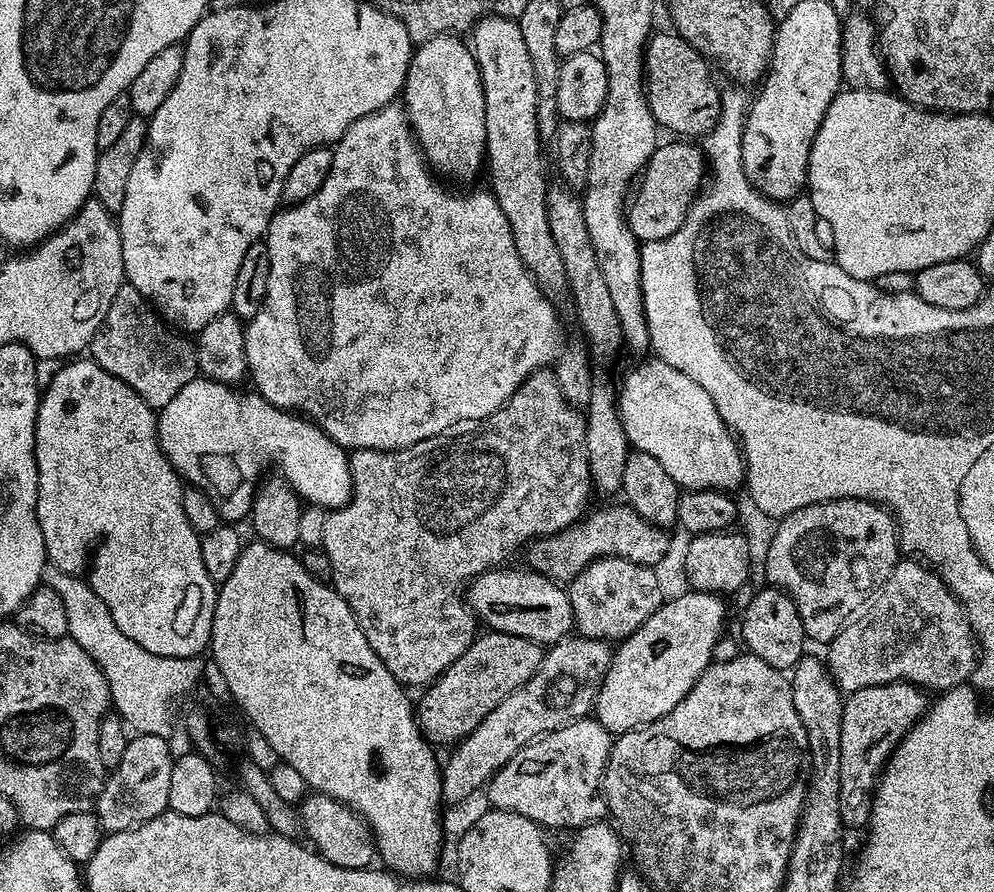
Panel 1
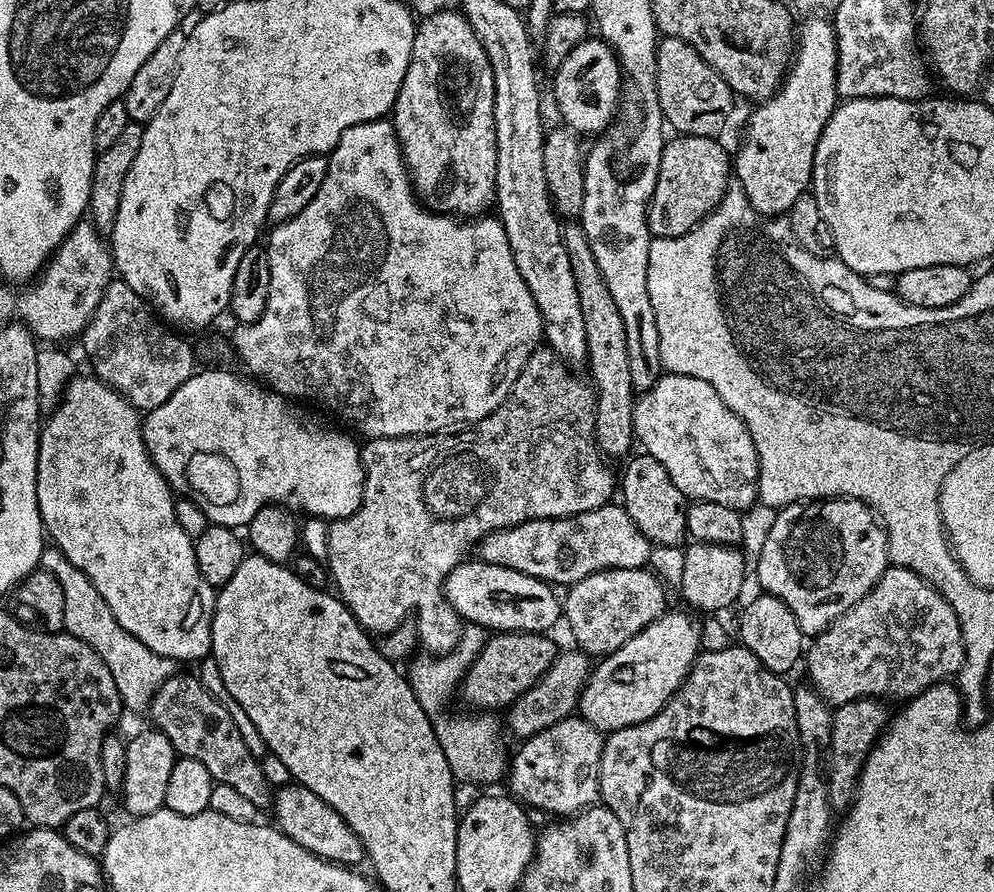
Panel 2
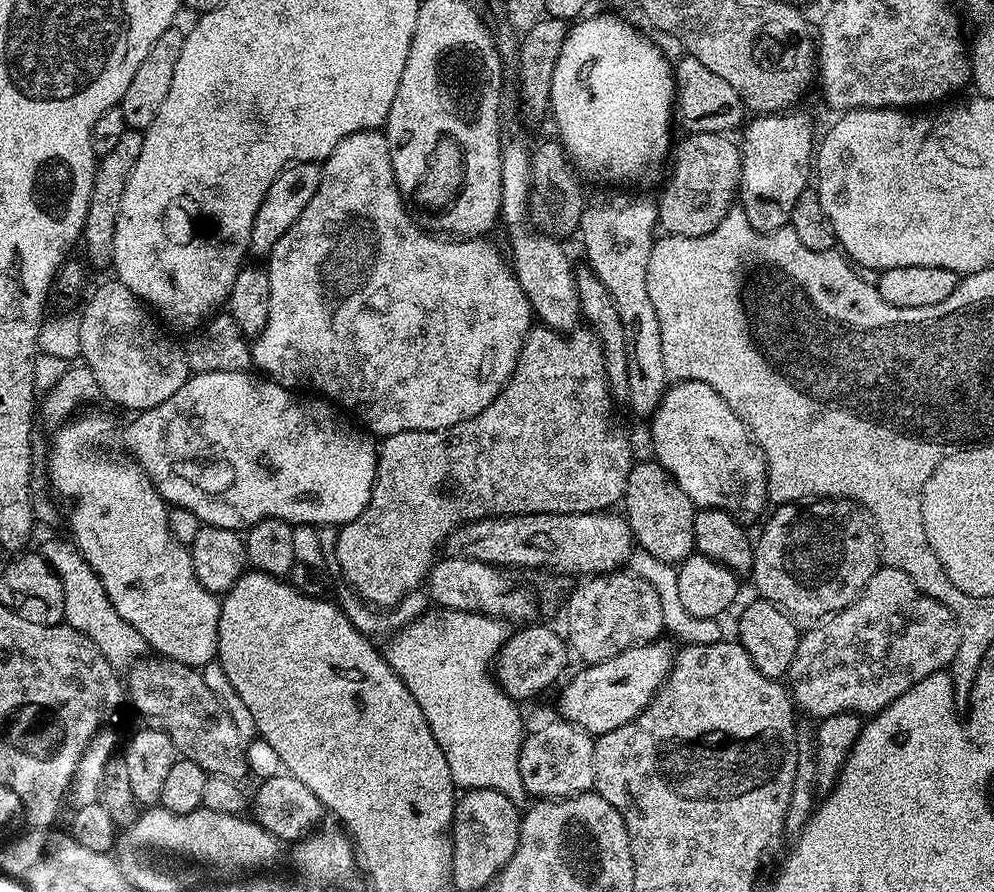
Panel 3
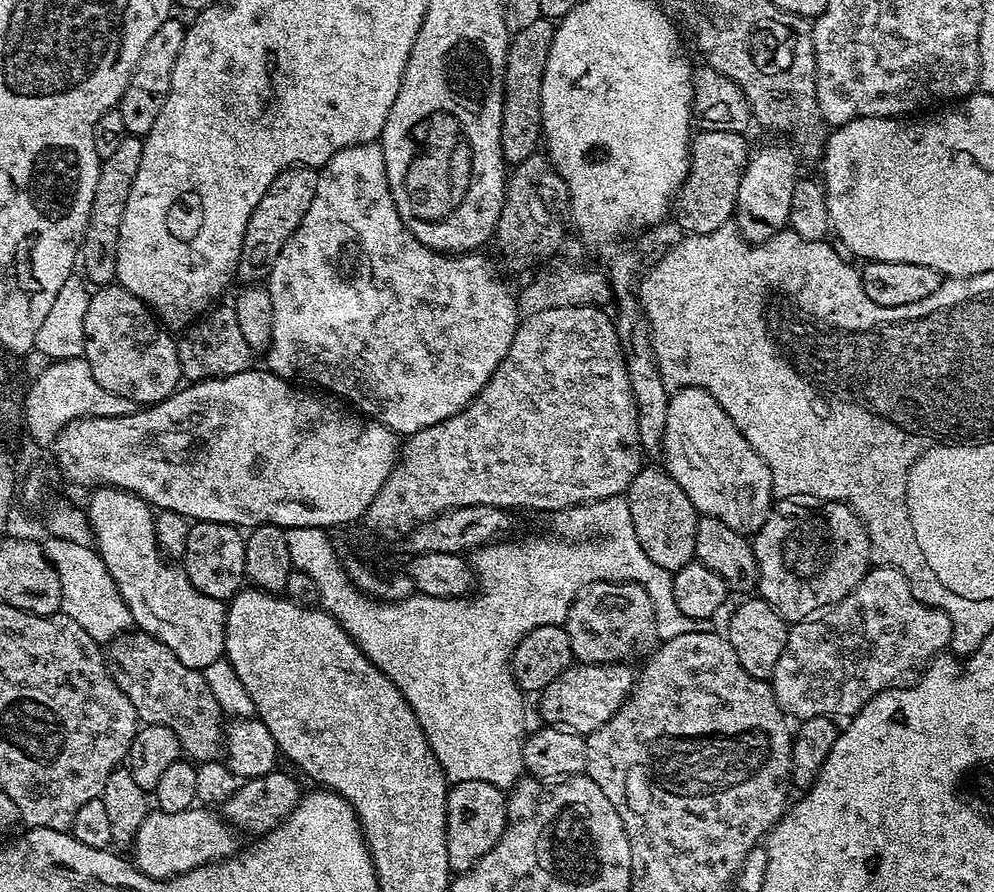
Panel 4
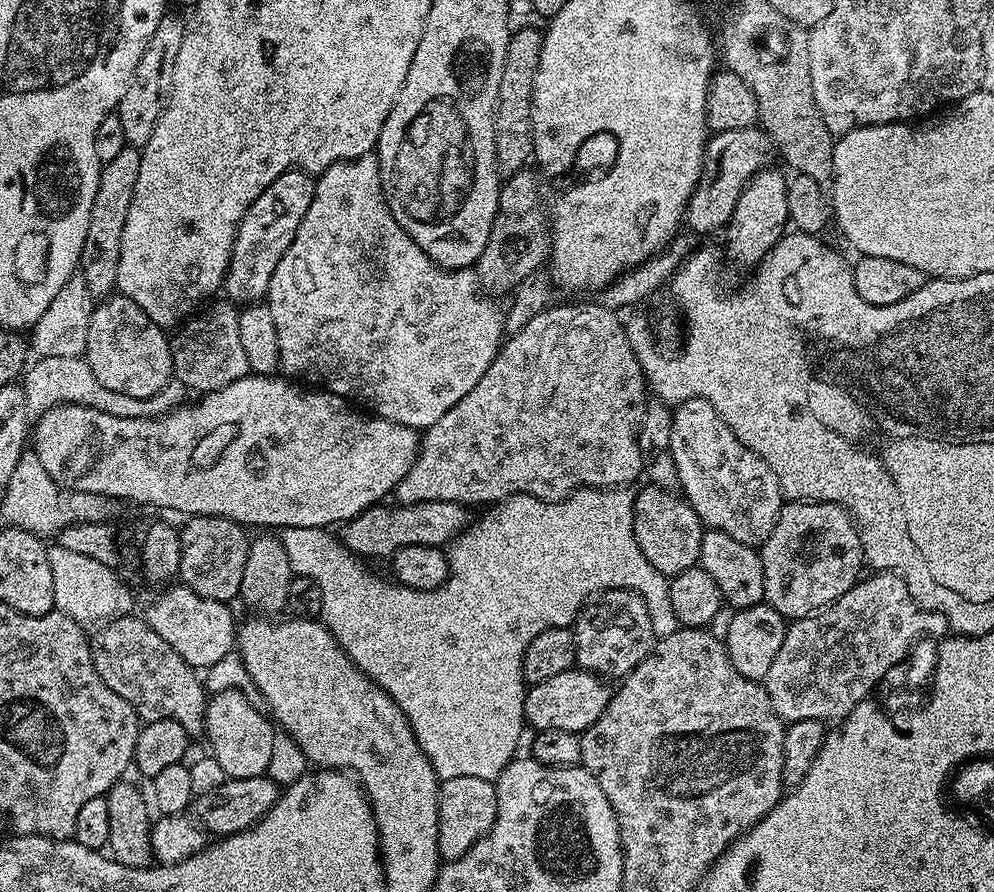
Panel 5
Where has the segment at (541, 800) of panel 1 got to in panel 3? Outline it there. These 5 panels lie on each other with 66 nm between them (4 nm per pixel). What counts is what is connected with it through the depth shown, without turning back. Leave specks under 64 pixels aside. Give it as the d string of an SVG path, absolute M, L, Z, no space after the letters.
M555 718L549 724L536 728L524 737L524 744L520 747L520 777L524 788L532 798L563 798L577 796L580 792L587 792L596 783L594 774L594 746L595 739L576 724L571 724L563 718Z

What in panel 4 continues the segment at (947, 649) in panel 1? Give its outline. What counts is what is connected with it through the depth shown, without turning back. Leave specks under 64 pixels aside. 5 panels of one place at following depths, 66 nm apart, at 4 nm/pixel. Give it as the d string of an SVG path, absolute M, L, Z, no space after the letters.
M873 566L864 575L864 581L850 594L846 594L846 598L789 627L782 658L778 660L778 666L774 666L770 681L772 693L780 709L797 721L819 716L851 718L879 692L889 691L899 681L896 680L899 676L906 675L911 668L919 669L941 655L951 645L953 631L945 612L928 608L918 598L914 598L910 582L897 568Z

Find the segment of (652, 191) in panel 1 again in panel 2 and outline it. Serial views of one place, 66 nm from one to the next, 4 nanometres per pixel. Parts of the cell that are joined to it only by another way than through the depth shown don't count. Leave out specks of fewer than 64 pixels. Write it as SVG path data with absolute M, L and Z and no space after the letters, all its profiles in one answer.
M676 134L665 143L662 150L662 162L658 166L658 182L654 182L654 192L648 203L648 228L653 237L661 240L674 240L686 234L695 224L701 224L729 192L728 179L730 181L733 179L734 164L730 159L730 152L727 152L718 141L719 139L710 136Z

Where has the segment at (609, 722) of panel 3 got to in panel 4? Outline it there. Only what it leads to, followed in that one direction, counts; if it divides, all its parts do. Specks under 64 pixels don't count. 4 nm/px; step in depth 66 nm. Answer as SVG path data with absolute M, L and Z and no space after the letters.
M573 663L550 686L539 693L540 716L545 725L557 728L569 728L572 732L587 734L598 730L627 702L636 683L637 673L628 669L627 663L618 664L582 664Z

